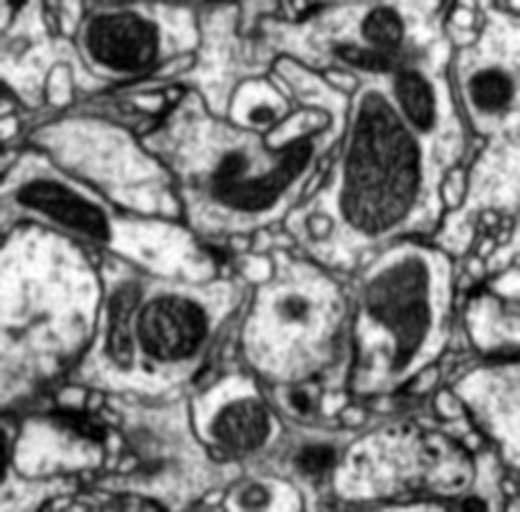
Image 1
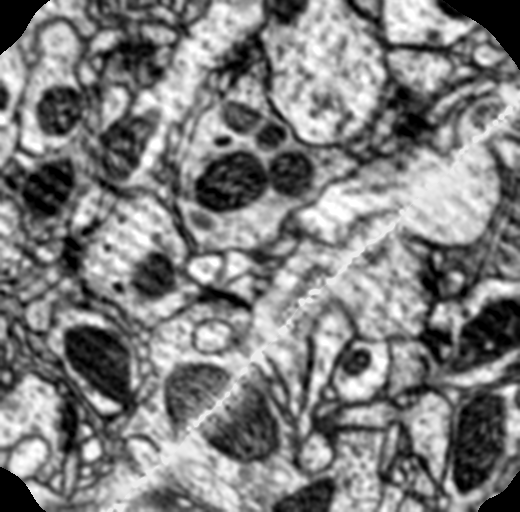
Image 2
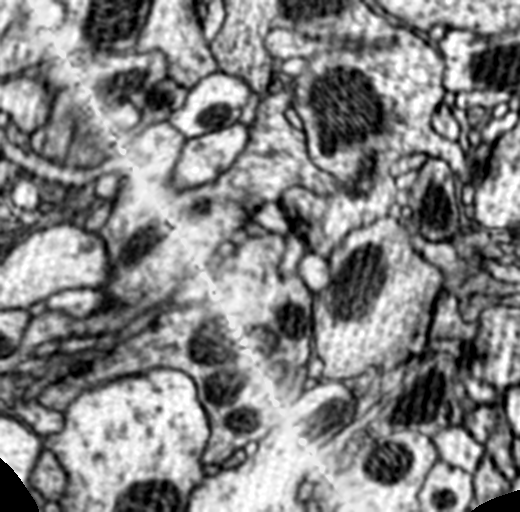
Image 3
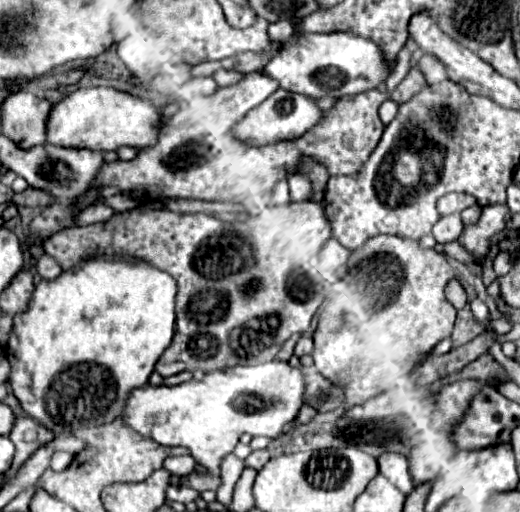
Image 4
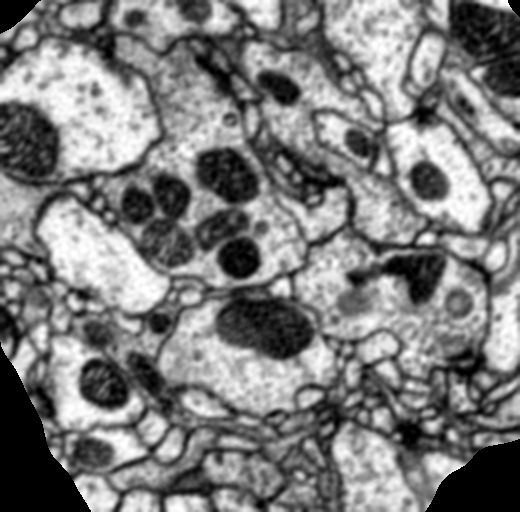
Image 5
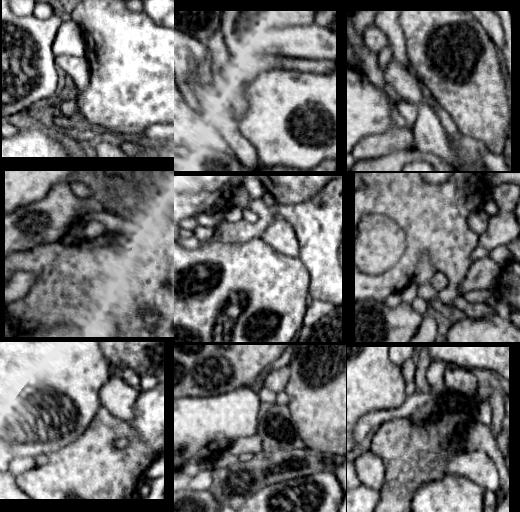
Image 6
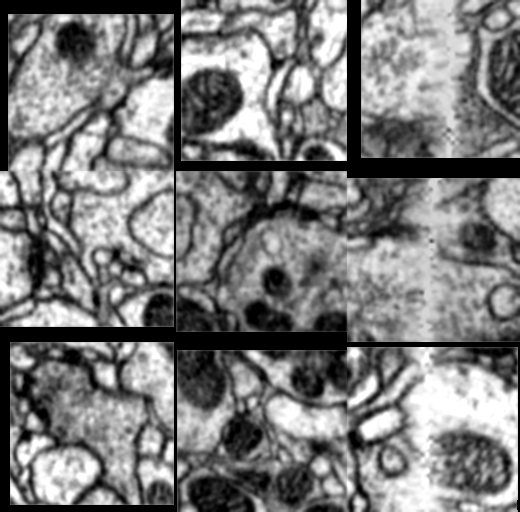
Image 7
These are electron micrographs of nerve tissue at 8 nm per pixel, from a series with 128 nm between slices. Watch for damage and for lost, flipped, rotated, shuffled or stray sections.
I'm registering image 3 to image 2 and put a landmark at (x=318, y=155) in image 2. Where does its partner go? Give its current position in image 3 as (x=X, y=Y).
(x=181, y=355)

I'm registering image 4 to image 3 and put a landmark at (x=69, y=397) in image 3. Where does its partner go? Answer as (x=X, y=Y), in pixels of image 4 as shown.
(x=79, y=247)

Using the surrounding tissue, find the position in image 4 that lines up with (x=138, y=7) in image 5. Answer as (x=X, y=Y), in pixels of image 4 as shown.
(x=40, y=227)

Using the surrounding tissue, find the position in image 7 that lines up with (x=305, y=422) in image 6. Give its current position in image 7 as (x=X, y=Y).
(x=216, y=424)

